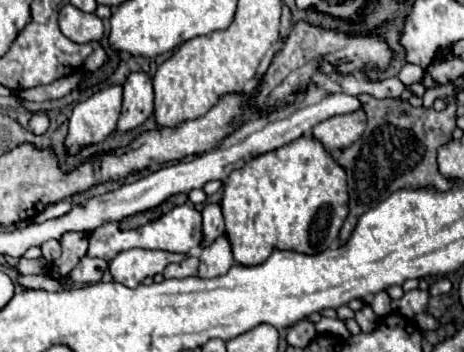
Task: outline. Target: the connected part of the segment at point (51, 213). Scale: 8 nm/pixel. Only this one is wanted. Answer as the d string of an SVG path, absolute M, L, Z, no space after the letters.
M61 200L61 202L57 202L57 204L47 206L47 208L45 208L41 214L37 214L31 222L39 224L39 218L61 218L61 216L65 216L71 208L73 208L73 202L69 202L69 200Z

